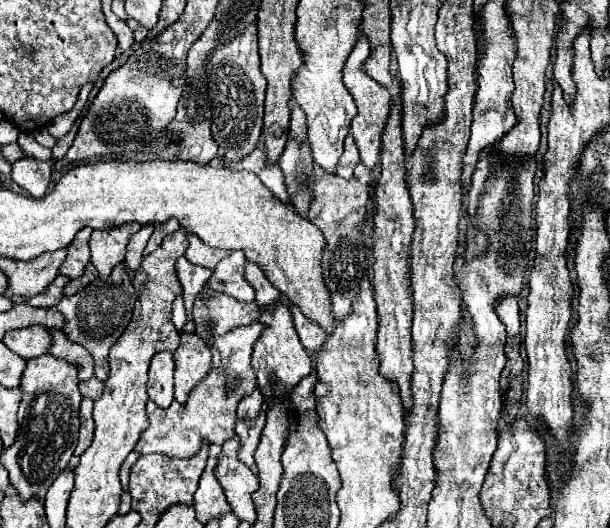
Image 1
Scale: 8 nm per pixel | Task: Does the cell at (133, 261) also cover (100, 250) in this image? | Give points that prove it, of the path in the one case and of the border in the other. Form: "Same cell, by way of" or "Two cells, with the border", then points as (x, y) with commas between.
Two cells, with the border (124, 263), (126, 256), (126, 247), (129, 238), (131, 238), (133, 234), (139, 232), (139, 230), (142, 228), (142, 225)

